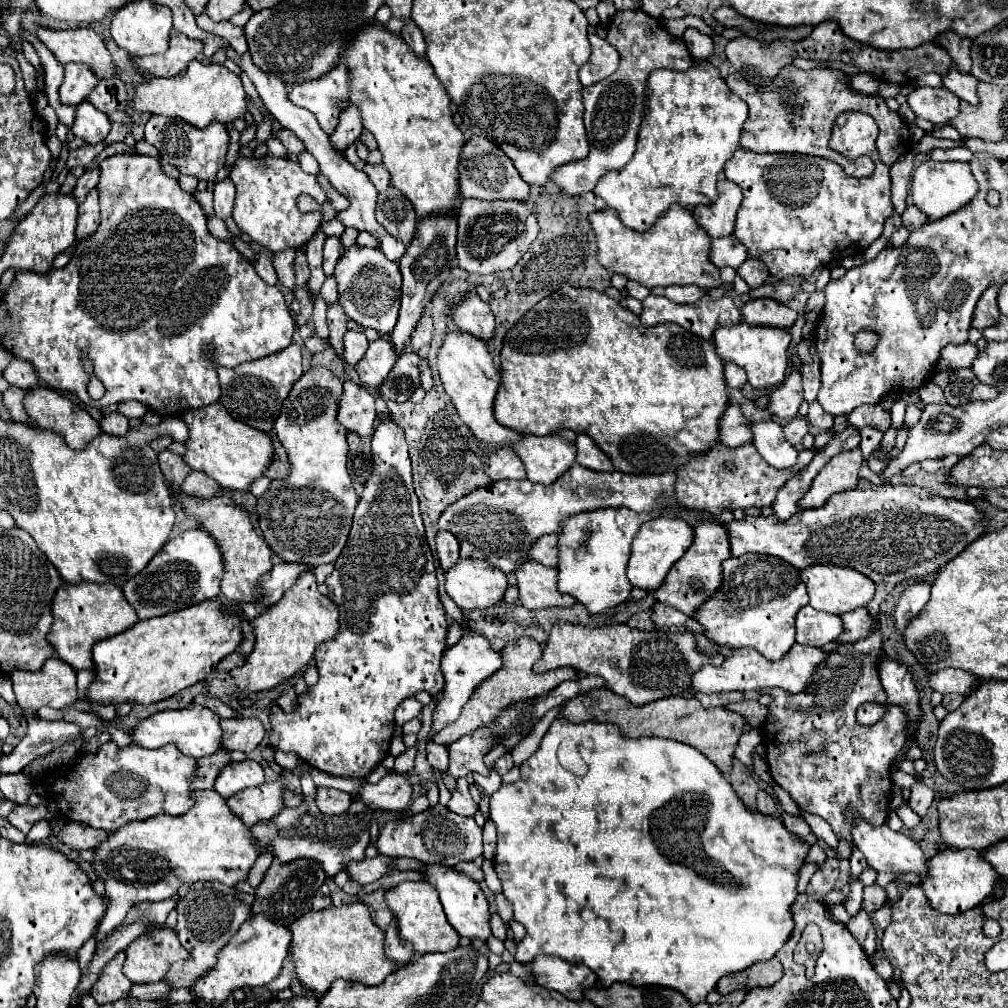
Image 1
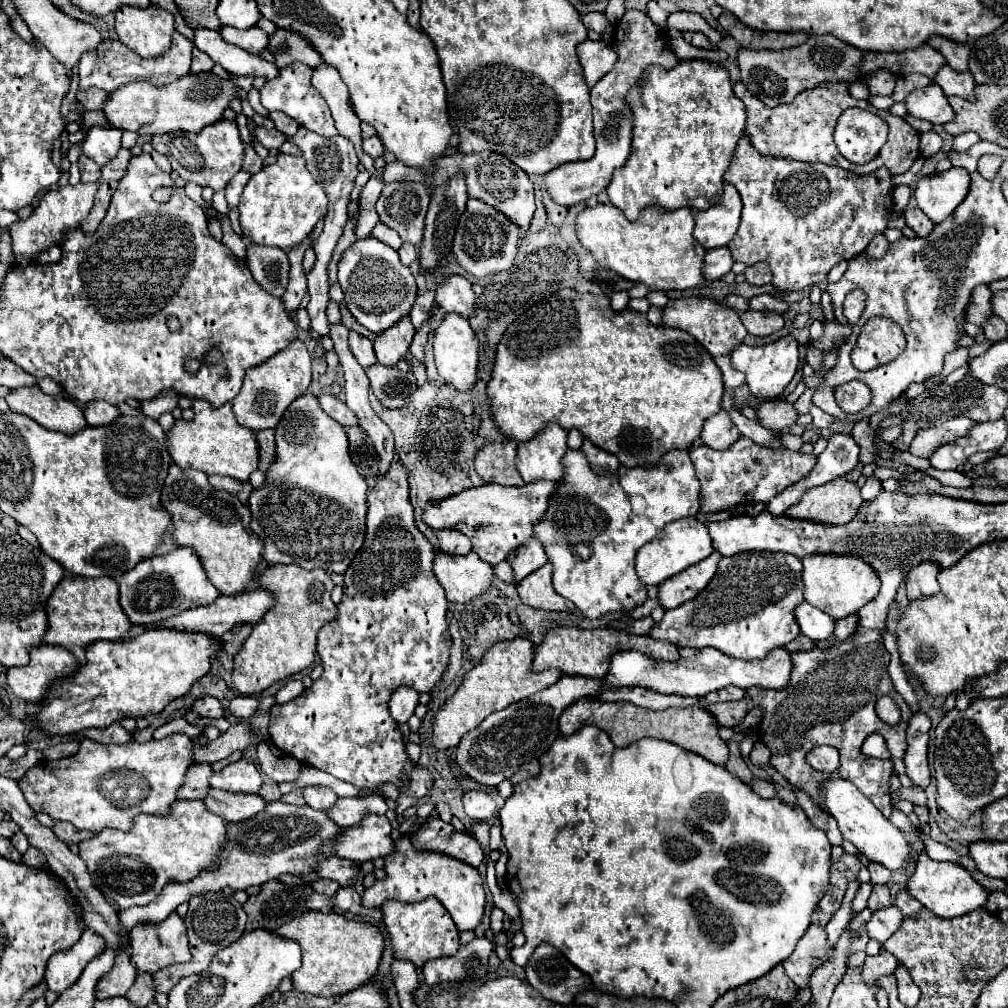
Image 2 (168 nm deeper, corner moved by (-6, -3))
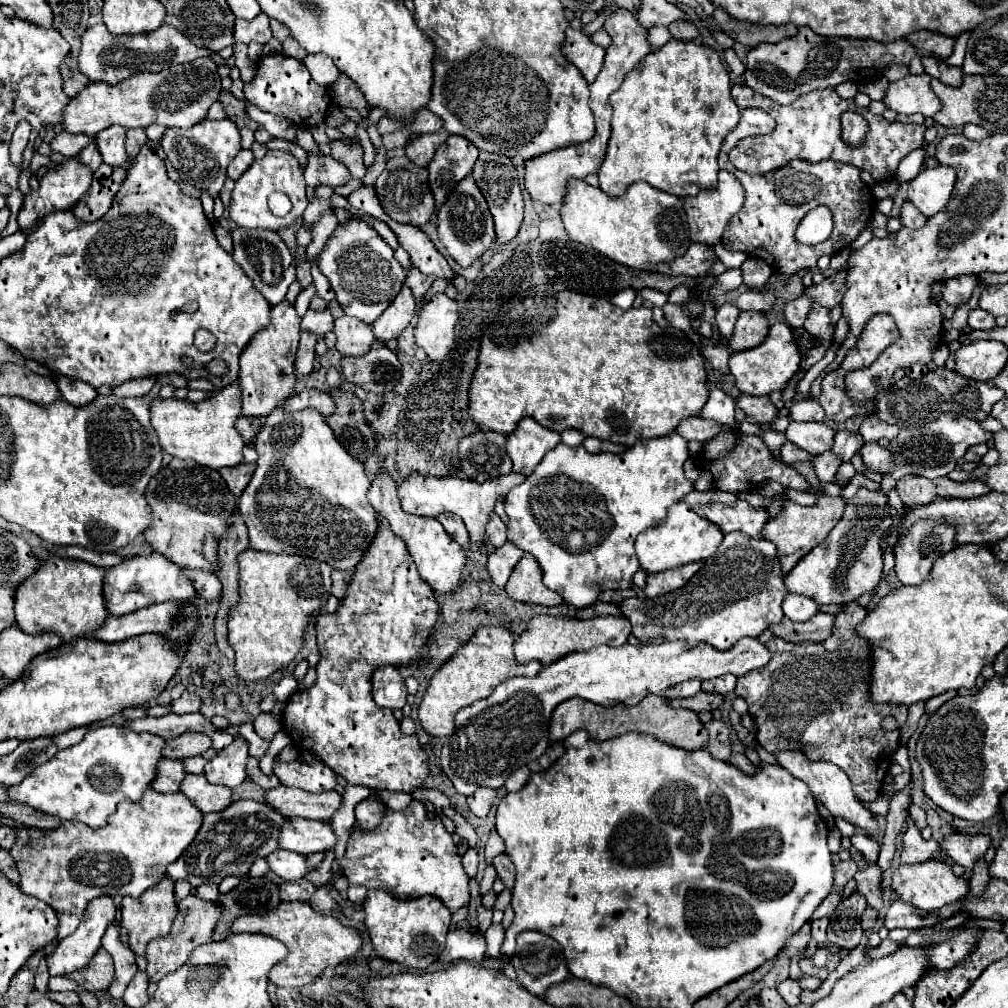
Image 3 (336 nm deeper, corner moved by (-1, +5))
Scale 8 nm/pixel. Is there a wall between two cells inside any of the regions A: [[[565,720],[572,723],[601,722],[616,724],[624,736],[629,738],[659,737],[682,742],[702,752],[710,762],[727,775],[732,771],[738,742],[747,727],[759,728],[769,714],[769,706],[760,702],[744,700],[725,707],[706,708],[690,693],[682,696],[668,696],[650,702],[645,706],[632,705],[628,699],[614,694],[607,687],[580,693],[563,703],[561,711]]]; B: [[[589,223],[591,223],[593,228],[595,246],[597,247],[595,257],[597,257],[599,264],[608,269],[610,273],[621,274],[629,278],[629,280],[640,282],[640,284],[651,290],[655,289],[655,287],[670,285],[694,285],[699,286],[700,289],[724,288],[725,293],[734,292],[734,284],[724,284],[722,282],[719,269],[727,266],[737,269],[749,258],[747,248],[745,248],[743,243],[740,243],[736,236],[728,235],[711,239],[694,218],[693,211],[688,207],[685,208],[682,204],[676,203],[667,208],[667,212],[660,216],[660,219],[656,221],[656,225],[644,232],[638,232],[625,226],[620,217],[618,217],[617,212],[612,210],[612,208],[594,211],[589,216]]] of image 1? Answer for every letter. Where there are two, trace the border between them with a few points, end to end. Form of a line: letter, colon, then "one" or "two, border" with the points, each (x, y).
A: two, border (725, 706), (728, 710), (738, 713), (745, 720), (747, 726)
B: two, border (711, 239), (709, 257), (719, 268)

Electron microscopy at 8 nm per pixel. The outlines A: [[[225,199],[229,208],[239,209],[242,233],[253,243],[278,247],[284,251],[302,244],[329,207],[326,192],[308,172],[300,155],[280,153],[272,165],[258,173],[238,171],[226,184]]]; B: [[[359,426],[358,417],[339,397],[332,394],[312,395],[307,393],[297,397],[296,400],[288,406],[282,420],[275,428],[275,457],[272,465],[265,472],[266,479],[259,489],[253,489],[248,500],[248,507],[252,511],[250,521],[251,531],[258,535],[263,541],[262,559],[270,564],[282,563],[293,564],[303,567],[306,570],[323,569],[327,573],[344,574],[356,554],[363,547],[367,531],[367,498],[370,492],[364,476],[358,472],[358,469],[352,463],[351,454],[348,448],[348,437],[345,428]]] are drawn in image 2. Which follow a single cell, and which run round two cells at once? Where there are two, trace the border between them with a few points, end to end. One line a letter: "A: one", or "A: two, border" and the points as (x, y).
A: two, border (251, 174), (239, 196), (237, 207)
B: two, border (318, 396), (317, 402), (319, 406), (344, 428)

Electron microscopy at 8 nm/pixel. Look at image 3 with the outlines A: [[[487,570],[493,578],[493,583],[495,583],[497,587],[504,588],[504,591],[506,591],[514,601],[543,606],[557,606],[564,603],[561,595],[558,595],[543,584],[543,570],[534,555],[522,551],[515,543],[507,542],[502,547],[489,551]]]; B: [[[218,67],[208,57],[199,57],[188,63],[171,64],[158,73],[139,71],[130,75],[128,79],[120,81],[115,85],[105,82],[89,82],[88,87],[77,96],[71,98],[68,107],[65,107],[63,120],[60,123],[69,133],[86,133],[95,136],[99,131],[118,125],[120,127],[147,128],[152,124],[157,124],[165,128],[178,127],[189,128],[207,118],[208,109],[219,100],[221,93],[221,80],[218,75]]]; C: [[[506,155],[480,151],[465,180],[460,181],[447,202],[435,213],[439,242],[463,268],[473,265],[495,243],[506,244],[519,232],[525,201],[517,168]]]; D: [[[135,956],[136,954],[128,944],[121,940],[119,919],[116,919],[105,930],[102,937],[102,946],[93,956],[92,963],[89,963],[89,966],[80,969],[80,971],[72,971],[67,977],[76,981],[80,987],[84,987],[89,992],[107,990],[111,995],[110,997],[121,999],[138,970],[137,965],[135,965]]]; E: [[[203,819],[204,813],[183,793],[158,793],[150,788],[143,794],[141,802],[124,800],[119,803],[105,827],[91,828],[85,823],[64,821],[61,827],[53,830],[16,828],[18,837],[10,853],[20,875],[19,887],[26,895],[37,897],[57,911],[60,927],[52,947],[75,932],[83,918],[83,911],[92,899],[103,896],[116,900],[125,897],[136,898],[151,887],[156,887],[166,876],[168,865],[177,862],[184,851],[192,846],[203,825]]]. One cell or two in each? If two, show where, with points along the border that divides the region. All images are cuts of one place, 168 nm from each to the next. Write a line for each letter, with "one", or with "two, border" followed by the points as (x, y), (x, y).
A: two, border (524, 552), (508, 576), (504, 587)
B: one
C: two, border (470, 173), (473, 182), (487, 203), (488, 211), (493, 219), (495, 239), (497, 241)
D: two, border (102, 945), (110, 955), (114, 966), (114, 978), (108, 986), (108, 990)
E: one

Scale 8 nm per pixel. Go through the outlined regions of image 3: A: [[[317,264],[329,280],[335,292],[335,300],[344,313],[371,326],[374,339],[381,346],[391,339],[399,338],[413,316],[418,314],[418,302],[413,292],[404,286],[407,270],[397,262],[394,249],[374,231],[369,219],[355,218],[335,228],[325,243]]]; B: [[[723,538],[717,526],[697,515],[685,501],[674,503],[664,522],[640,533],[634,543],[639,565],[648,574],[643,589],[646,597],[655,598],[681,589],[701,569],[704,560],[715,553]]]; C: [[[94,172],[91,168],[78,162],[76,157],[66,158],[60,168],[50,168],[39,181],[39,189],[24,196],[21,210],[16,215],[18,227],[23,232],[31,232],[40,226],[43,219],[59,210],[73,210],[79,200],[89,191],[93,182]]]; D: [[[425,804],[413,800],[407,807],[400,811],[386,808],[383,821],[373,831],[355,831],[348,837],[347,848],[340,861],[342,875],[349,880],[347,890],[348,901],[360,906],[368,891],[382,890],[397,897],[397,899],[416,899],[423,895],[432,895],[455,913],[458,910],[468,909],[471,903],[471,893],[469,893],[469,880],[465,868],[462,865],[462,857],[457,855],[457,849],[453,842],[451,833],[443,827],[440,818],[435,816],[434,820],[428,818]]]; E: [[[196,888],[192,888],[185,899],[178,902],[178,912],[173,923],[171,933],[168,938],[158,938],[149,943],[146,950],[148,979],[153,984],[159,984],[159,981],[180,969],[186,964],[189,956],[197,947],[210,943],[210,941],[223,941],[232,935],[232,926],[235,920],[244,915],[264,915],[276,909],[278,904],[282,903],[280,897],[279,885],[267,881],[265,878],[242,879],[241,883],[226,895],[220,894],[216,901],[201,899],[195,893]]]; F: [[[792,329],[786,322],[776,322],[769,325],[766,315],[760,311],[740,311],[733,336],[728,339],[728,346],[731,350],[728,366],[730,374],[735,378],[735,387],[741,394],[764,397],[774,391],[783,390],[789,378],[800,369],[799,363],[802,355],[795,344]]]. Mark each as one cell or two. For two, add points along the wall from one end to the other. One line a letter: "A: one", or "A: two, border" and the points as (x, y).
A: two, border (403, 285), (388, 306), (371, 326)
B: two, border (703, 560), (695, 560), (667, 570), (648, 574)
C: one
D: one
E: two, border (215, 901), (223, 908), (223, 912), (215, 925), (212, 939)
F: two, border (770, 325), (765, 337), (759, 344), (748, 349), (731, 351)

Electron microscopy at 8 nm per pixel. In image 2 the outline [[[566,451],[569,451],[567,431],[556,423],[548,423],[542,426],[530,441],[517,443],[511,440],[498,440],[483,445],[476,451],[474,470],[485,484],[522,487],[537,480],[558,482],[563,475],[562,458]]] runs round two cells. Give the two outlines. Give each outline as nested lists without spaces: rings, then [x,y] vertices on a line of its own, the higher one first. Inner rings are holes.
[[[548,423],[530,441],[517,443],[514,463],[524,484],[537,480],[558,482],[563,475],[562,458],[569,451],[567,431]]]
[[[511,440],[487,443],[476,451],[474,470],[479,477],[482,477],[485,484],[522,487],[524,480],[514,463],[516,452],[517,442]]]

